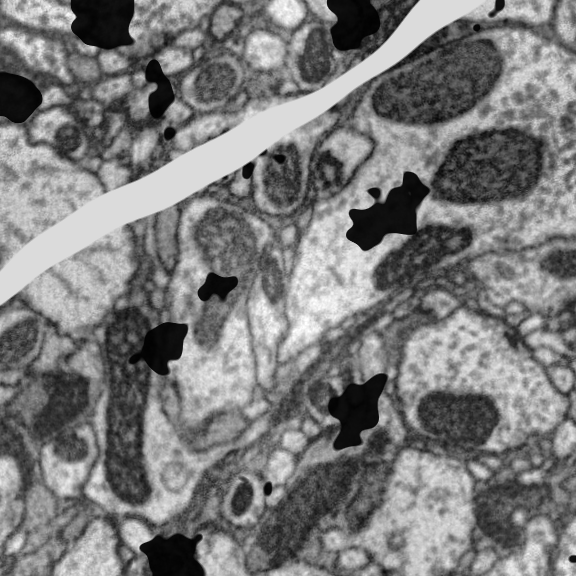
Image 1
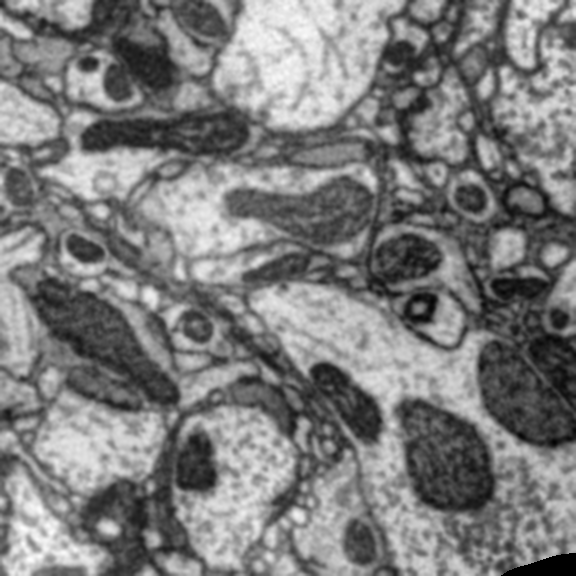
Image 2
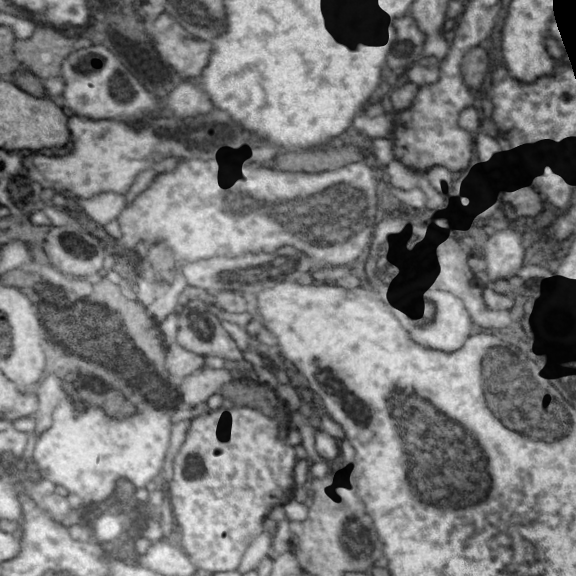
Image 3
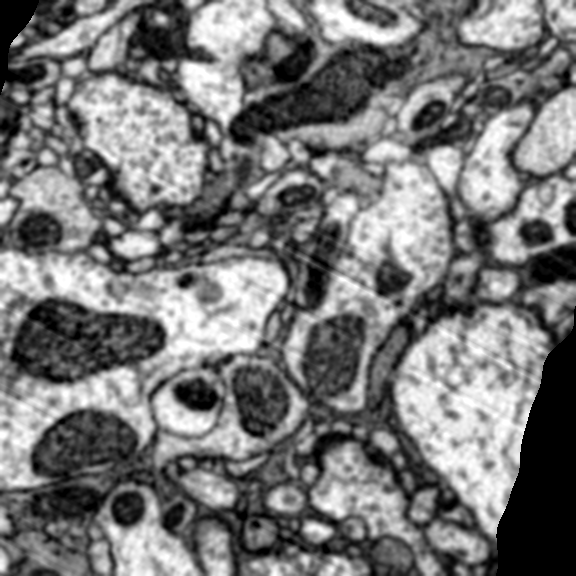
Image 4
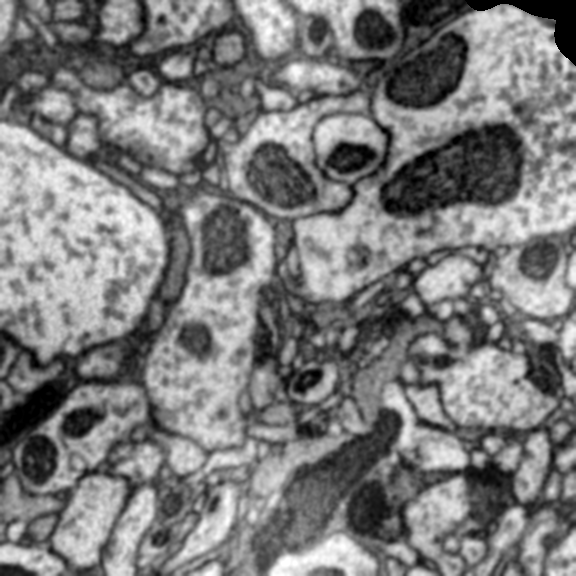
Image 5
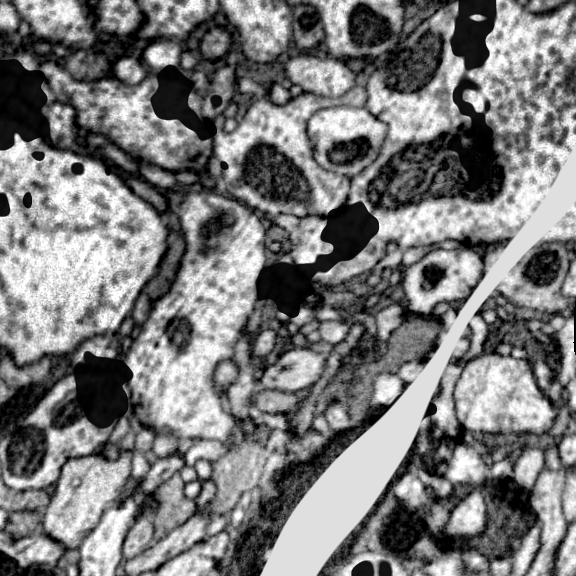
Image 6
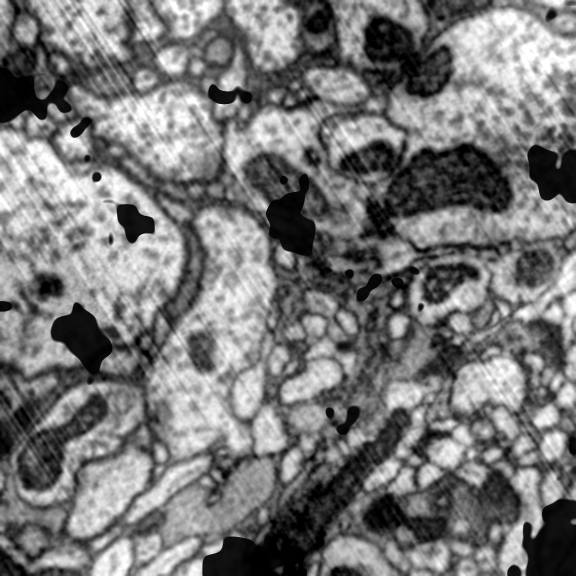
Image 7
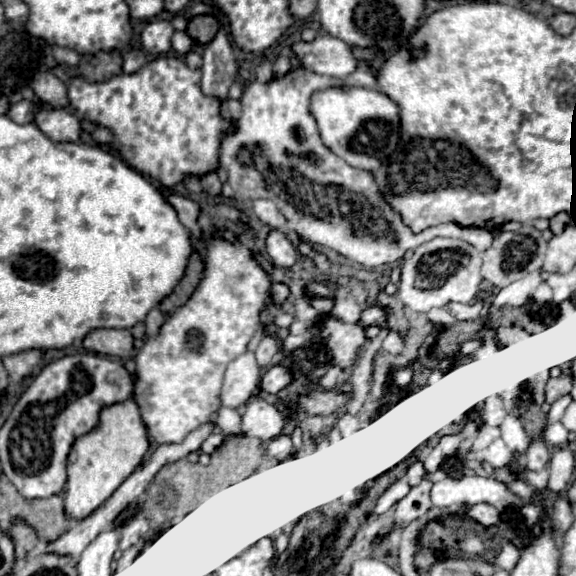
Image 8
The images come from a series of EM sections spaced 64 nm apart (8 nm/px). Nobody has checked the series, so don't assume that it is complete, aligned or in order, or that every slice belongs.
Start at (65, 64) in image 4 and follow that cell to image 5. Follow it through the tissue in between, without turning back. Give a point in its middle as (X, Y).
(559, 434)

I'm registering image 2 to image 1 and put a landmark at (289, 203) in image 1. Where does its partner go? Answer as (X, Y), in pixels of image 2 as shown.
(384, 267)

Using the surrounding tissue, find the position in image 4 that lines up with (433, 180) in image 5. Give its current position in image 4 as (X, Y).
(115, 340)

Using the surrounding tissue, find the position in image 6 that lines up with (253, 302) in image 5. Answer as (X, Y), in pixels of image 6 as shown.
(238, 292)

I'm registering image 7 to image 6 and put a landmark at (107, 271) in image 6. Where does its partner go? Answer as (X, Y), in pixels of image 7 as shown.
(123, 282)

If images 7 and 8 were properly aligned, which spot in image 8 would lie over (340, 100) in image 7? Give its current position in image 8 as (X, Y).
(322, 71)

